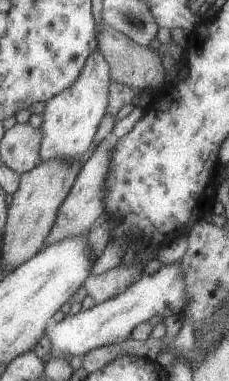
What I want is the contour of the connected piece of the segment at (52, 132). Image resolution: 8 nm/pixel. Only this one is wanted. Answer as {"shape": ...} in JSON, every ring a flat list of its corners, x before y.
{"shape":[[98,49,88,56,80,76,72,86,64,92,56,94,46,102,40,124,40,161,64,160,68,164,85,162,93,152,92,144,100,122,108,111,108,96,111,83,110,70,104,56]]}

